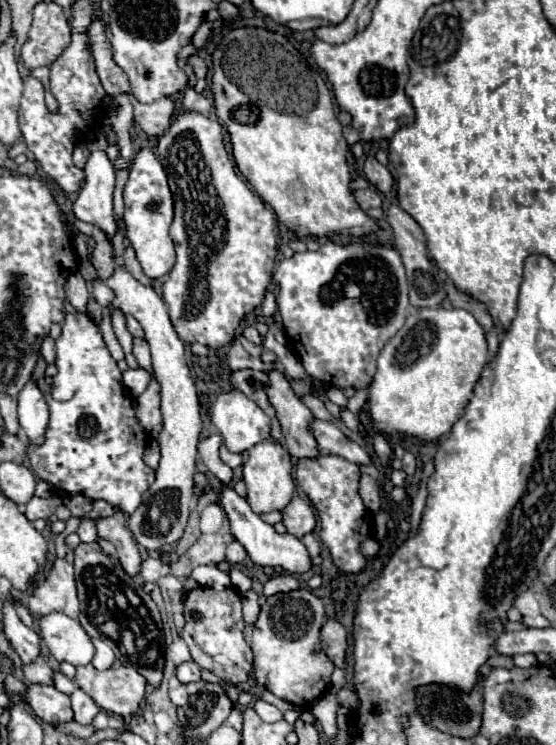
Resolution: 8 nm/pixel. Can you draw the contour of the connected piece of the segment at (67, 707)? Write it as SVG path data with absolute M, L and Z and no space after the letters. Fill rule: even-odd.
M29 684L27 686L27 702L33 710L33 714L53 726L65 724L73 720L71 710L71 698L63 692L59 692L53 686L41 686L41 684Z

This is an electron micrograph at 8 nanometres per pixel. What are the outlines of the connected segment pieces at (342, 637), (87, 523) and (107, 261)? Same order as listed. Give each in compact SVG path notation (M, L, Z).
M329 618L321 628L321 648L329 656L329 660L343 668L345 666L345 650L347 650L347 632L335 618Z
M87 518L87 520L83 520L81 524L79 524L79 538L81 538L81 542L95 542L97 540L97 528L95 528L95 520L97 518Z
M77 220L77 222L75 222L75 228L77 228L77 232L83 232L83 234L95 238L97 246L95 246L95 250L93 250L93 254L91 254L91 260L93 260L93 266L97 268L99 276L101 276L103 280L107 280L107 278L113 274L113 270L115 270L115 262L113 262L113 242L107 238L107 234L105 234L103 230L95 228L95 226L89 224L89 222Z

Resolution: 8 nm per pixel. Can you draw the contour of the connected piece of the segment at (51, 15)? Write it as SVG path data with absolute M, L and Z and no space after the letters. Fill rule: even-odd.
M39 2L35 6L29 38L21 48L21 60L27 68L51 66L71 42L71 24L61 6Z

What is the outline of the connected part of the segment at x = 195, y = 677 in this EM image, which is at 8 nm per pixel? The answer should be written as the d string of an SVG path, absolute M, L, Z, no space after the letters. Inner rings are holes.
M193 660L183 662L181 666L177 666L177 678L179 678L183 684L199 682L199 680L201 680L201 668L199 668Z

